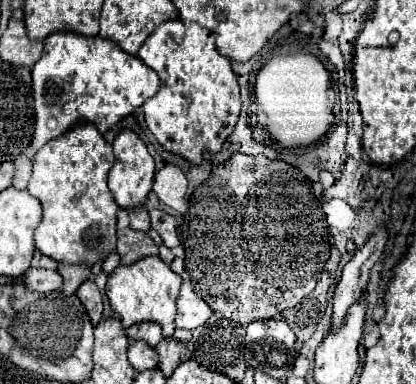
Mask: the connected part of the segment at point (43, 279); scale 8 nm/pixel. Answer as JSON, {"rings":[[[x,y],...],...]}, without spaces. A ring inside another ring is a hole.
{"rings":[[[27,269],[25,273],[25,285],[33,291],[49,293],[49,291],[59,291],[63,287],[63,277],[57,271],[49,269]]]}

